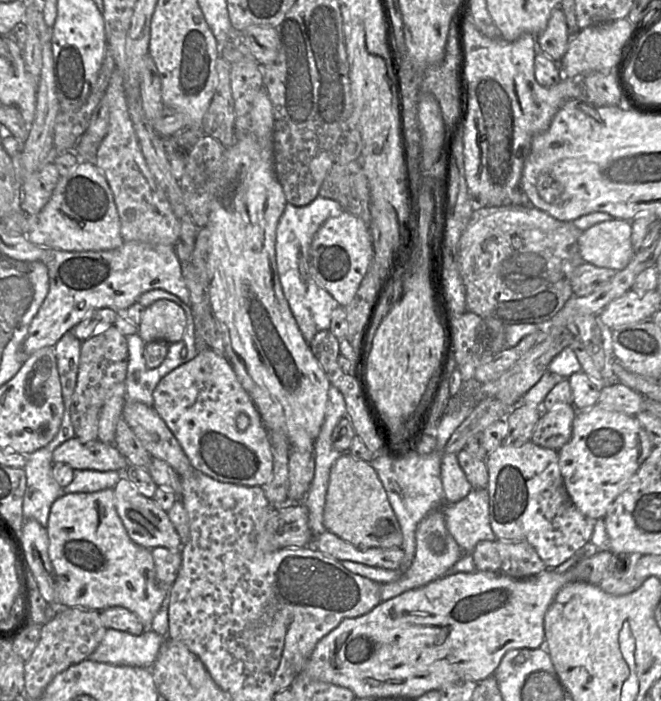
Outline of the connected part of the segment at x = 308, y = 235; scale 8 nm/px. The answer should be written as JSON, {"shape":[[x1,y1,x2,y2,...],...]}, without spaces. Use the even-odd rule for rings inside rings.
{"shape":[[317,196,305,206,286,203,276,228,275,257,279,280,297,325,308,344,316,333,329,330,331,317,338,302,312,278,309,272,309,249,317,230,331,217,343,212,335,200]]}

